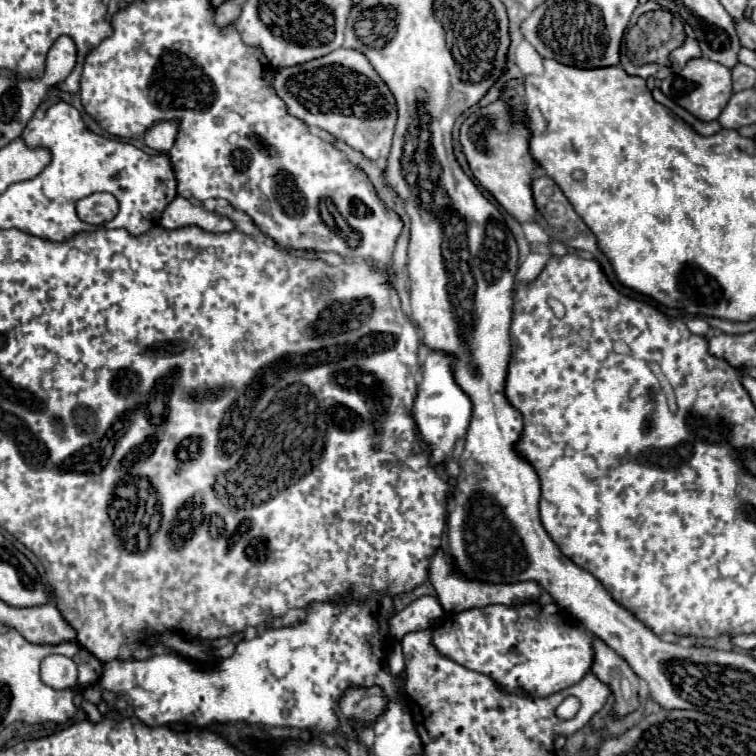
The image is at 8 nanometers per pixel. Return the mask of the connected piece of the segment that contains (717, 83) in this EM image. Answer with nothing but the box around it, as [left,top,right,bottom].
[661,58,733,122]

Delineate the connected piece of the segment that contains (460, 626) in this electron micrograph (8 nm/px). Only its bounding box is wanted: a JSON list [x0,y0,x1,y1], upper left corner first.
[433,604,593,696]

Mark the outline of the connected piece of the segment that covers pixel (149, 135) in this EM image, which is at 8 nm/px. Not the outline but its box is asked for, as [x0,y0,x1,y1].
[143,120,179,150]

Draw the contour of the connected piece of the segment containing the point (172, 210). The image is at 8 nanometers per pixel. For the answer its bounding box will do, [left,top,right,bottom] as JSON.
[159,196,233,234]

